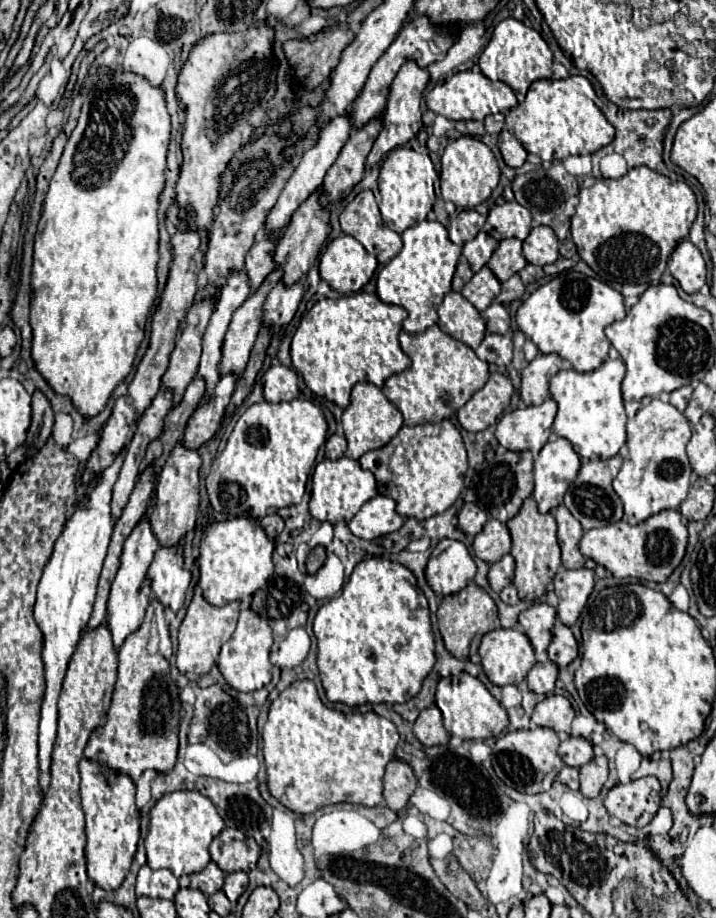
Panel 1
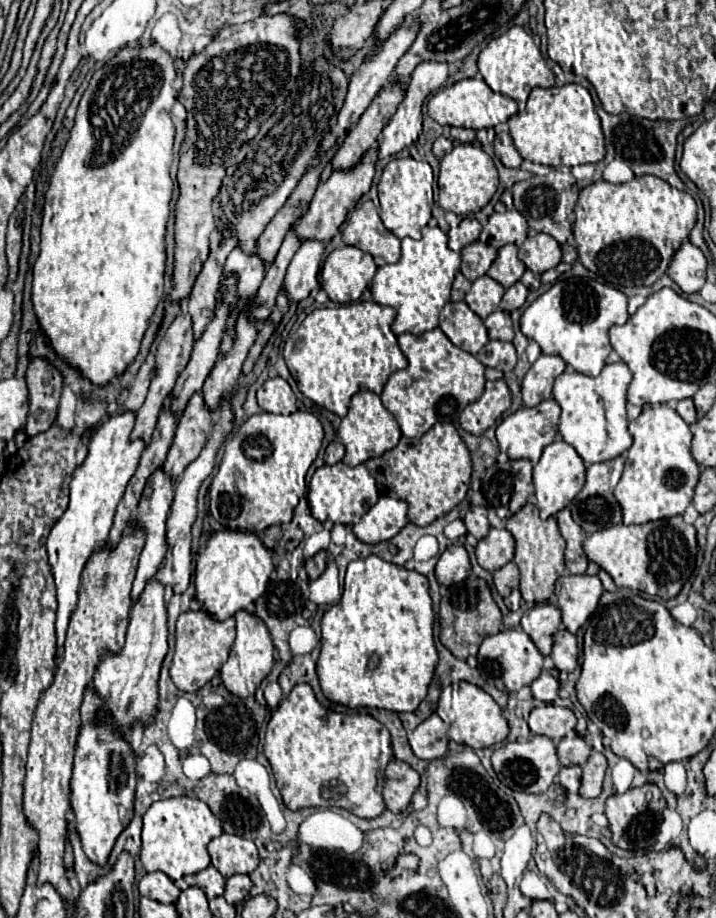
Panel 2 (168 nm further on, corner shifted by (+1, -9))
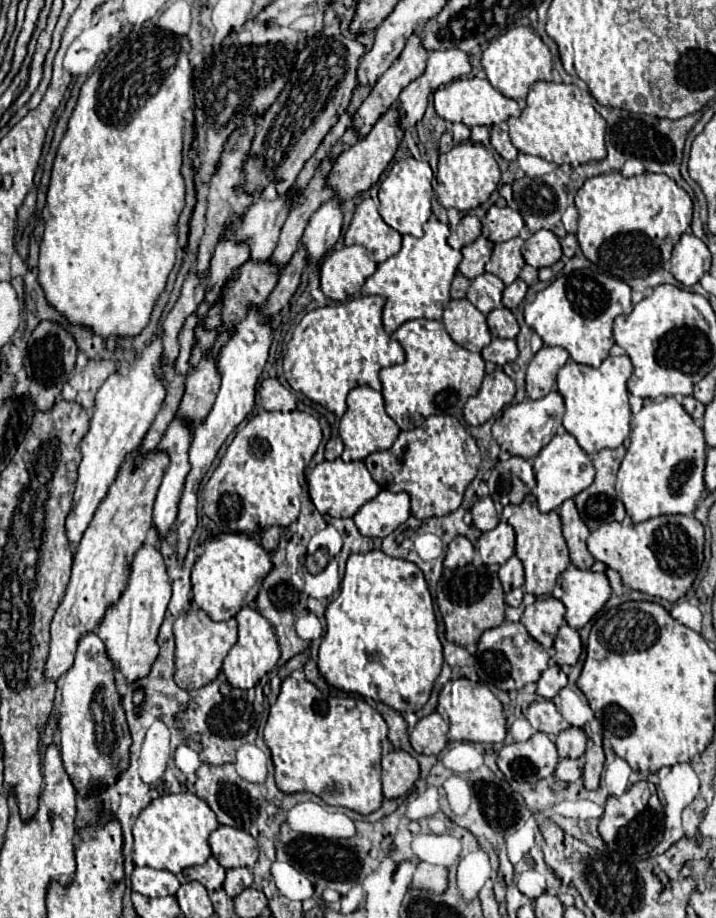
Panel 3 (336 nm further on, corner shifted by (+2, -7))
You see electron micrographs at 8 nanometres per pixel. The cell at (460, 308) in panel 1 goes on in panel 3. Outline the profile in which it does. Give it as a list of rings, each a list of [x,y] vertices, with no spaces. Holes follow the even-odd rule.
[[[451,300],[443,312],[443,324],[449,336],[471,352],[481,352],[491,344],[485,316],[467,300]]]

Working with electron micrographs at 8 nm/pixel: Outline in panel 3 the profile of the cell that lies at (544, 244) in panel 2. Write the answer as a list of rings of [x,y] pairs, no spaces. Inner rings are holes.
[[[539,230],[539,232],[531,234],[525,240],[525,246],[521,252],[523,252],[525,262],[531,264],[533,268],[553,266],[563,256],[561,246],[559,246],[559,238],[549,230]]]

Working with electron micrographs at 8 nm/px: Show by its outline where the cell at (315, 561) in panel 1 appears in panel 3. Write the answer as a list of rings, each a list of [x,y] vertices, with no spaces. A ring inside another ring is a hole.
[[[319,548],[315,554],[309,554],[307,556],[305,566],[307,566],[307,570],[311,574],[317,574],[317,572],[321,572],[325,568],[325,564],[328,564],[328,562],[329,552],[325,548]]]

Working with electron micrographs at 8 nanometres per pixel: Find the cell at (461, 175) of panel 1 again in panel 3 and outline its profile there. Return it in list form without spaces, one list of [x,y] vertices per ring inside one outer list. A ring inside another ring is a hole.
[[[461,142],[449,152],[439,156],[439,172],[437,172],[437,202],[443,208],[457,208],[461,212],[475,210],[483,202],[489,200],[489,196],[497,190],[497,184],[501,180],[501,170],[493,158],[493,154],[477,146],[473,142]]]

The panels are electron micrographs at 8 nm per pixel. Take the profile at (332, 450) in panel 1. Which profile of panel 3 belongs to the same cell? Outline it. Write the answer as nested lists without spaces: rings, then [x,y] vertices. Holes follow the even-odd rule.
[[[331,436],[325,446],[325,460],[335,460],[343,452],[343,440],[339,436]]]

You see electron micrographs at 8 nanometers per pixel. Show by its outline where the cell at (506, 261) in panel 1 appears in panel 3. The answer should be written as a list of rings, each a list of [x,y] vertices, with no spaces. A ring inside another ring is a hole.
[[[521,238],[495,244],[491,260],[485,264],[485,270],[499,276],[505,282],[505,286],[509,286],[525,266],[525,260],[521,256],[521,246],[523,246]]]

